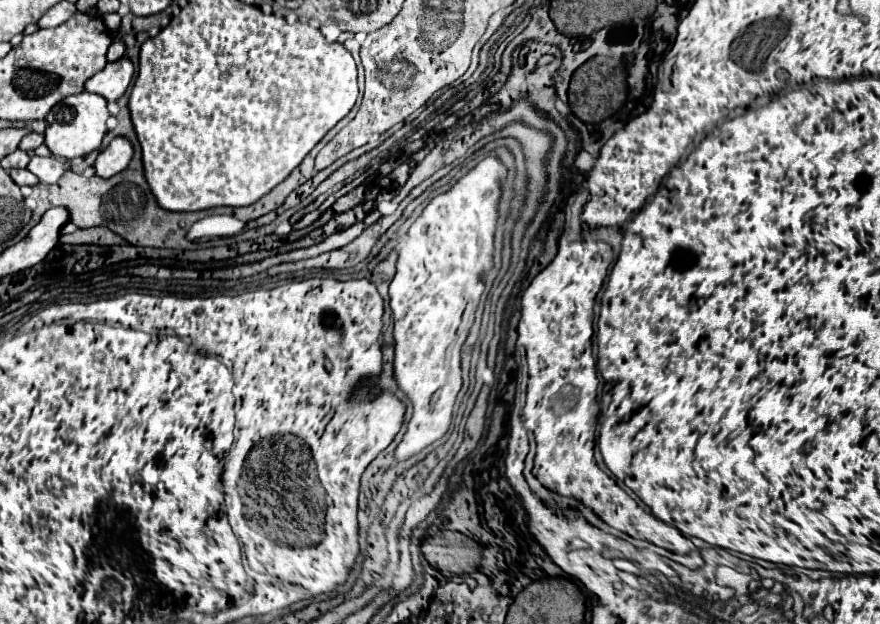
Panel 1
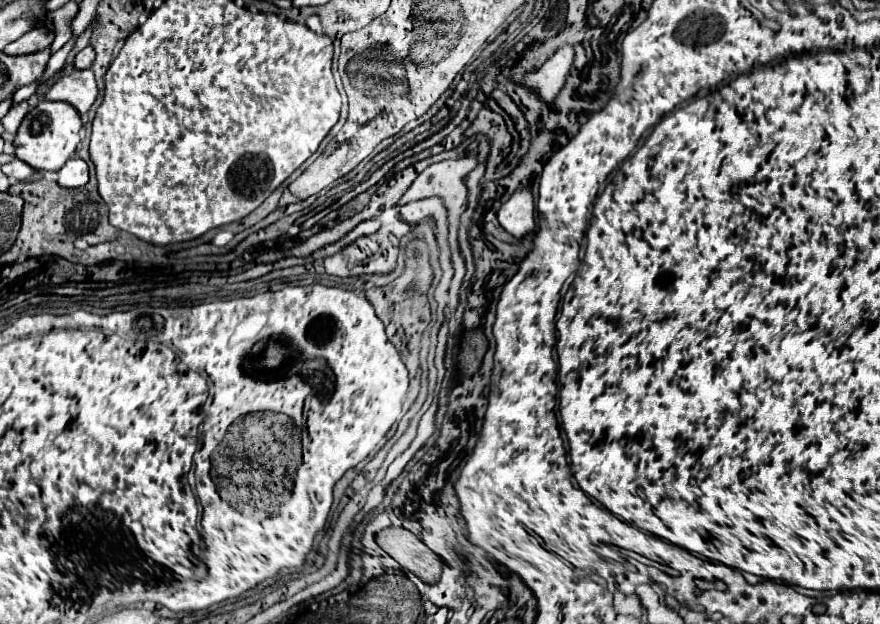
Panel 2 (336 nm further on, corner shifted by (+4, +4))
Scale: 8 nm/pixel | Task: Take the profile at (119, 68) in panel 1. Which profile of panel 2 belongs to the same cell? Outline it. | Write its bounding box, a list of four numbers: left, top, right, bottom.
[46,69,98,115]

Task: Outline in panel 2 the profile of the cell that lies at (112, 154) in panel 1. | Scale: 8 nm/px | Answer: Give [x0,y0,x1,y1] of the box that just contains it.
[56,157,88,189]

